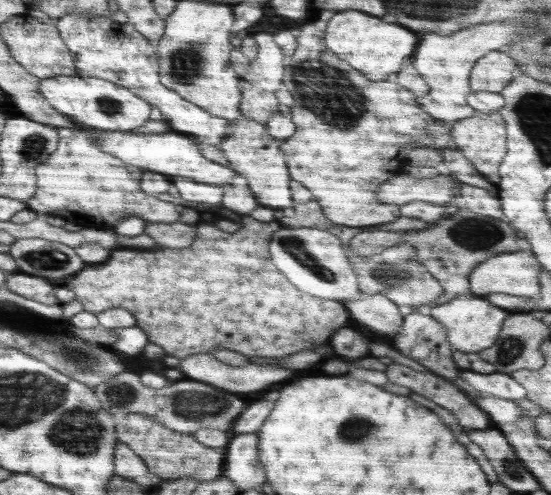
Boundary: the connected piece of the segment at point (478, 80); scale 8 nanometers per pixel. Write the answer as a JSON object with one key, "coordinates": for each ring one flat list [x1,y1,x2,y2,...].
{"coordinates":[[488,52,473,65,470,75,472,91,486,90,499,93,510,84,512,72,516,68,516,61,504,52]]}

